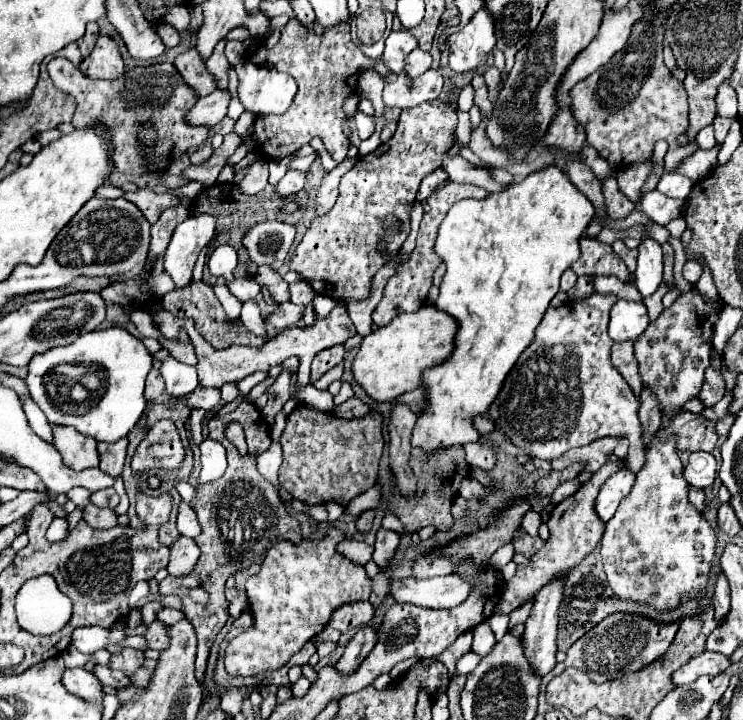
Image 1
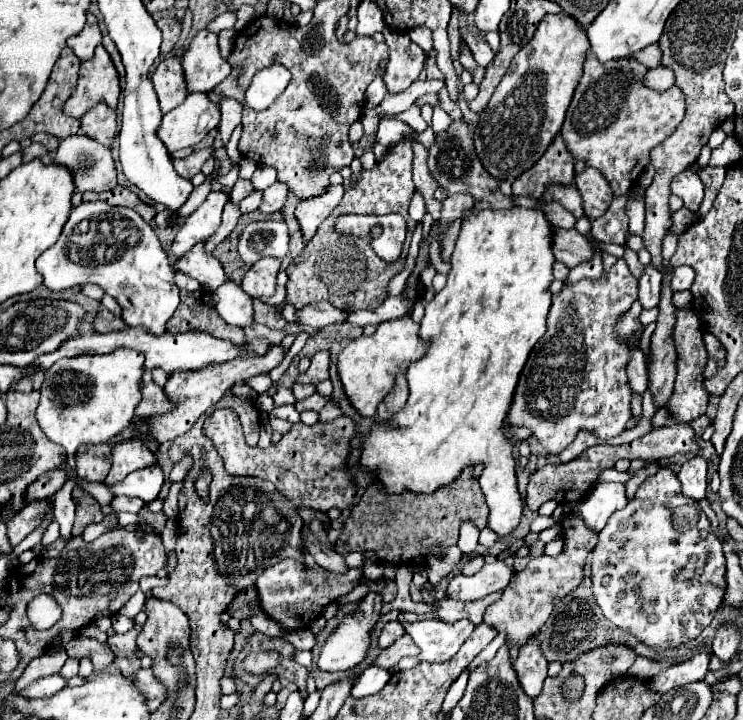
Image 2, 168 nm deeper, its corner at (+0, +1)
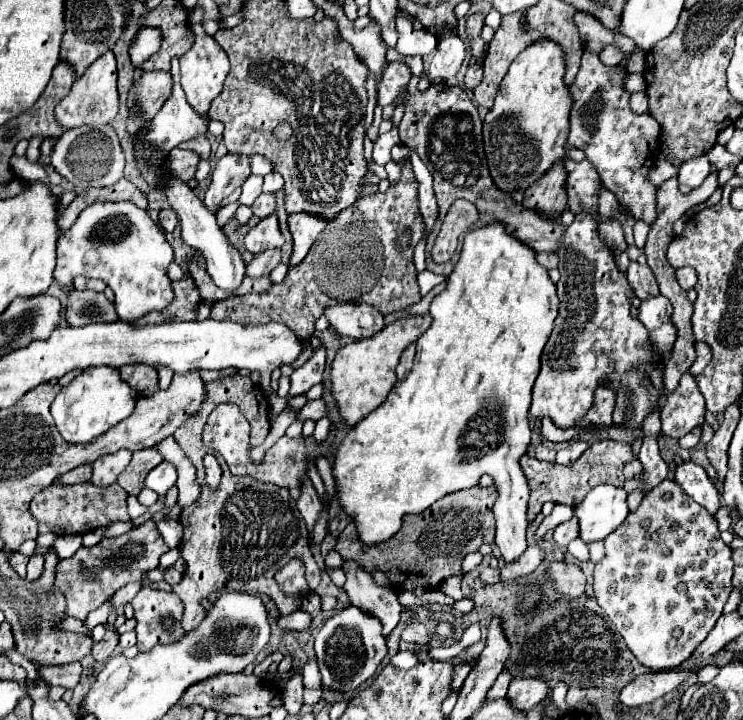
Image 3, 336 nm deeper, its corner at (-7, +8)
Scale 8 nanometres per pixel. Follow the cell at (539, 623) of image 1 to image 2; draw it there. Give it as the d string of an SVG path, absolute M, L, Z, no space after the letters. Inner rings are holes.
M533 638L519 650L519 658L515 660L513 668L517 670L517 680L521 682L525 694L535 700L537 694L541 694L543 682L547 678L547 660Z

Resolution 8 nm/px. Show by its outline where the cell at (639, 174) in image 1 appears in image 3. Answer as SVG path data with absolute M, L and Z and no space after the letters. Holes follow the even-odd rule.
M636 221L636 225L634 225L634 239L636 239L636 245L638 245L640 249L644 247L644 241L646 241L648 229L650 229L650 225L648 225L646 221Z

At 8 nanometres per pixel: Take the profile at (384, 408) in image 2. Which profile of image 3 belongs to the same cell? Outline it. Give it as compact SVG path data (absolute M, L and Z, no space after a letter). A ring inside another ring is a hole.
M410 345L410 347L402 353L402 357L400 357L400 363L398 363L398 367L396 367L396 377L398 377L398 381L402 381L402 379L410 373L410 369L412 369L412 359L414 359L414 345Z

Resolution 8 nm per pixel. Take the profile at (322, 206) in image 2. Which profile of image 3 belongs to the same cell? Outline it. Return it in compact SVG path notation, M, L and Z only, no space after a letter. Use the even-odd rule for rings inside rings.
M300 211L300 213L292 213L288 217L288 225L290 225L292 237L294 237L294 251L292 251L290 265L296 265L306 257L314 239L328 225L328 219L322 215L312 215L312 213Z

